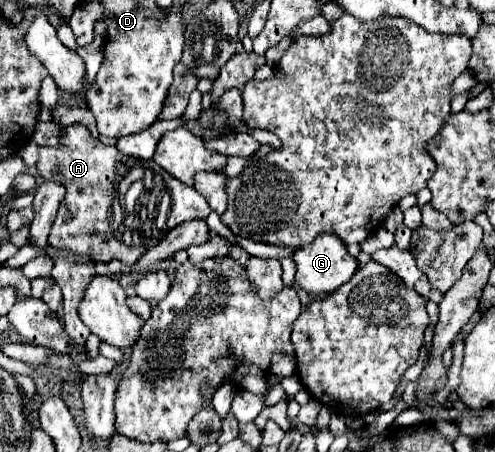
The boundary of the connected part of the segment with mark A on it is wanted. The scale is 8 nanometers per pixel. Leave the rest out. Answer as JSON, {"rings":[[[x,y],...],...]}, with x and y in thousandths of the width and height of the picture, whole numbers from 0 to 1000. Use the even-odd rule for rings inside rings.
{"rings":[[[147,274],[131,288],[131,305],[115,327],[79,327],[79,358],[75,372],[91,398],[119,403],[131,412],[131,434],[119,451],[115,482],[103,500],[99,544],[131,549],[147,558],[164,558],[180,566],[188,580],[220,580],[240,575],[244,584],[269,588],[333,513],[349,509],[354,500],[418,482],[426,460],[418,442],[394,425],[390,412],[374,412],[358,403],[341,381],[317,367],[309,354],[297,358],[289,372],[289,394],[281,403],[289,416],[261,416],[277,429],[236,429],[240,385],[253,383],[277,358],[269,347],[240,341],[232,323],[212,323],[184,292],[164,279]]]}

